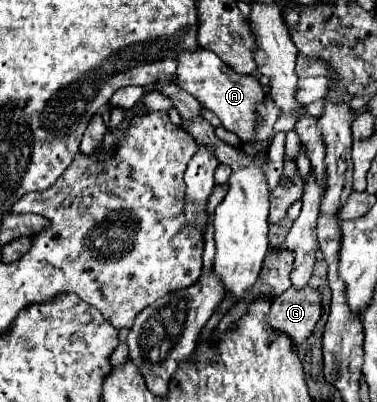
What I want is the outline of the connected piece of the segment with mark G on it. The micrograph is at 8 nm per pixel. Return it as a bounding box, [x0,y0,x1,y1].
[268,288,320,344]

